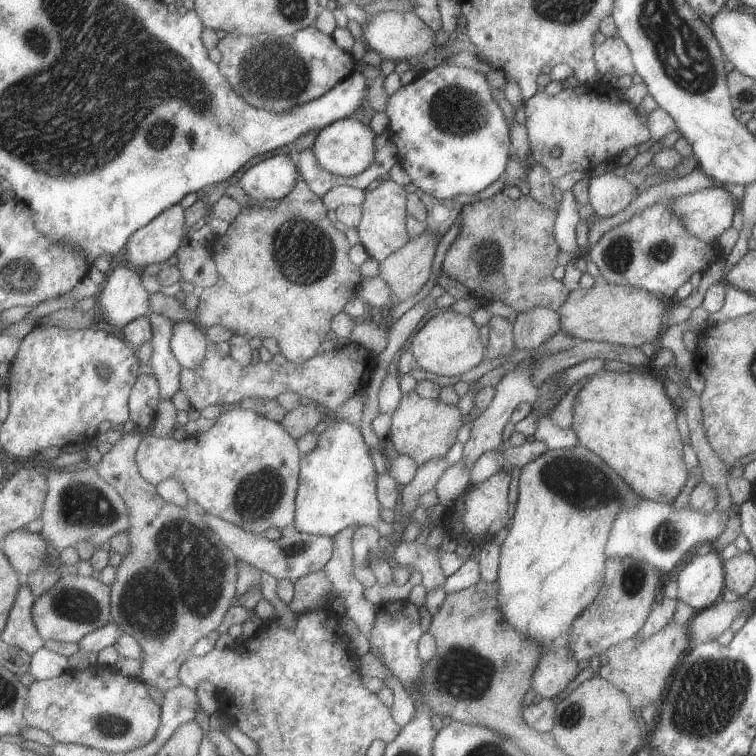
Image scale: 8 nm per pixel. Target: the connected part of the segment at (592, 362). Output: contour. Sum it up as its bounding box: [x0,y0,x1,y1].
[515,359,604,436]

